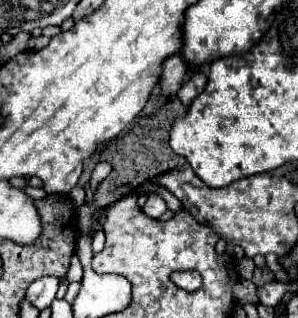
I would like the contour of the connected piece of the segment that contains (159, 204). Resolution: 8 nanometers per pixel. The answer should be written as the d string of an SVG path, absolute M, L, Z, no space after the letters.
M149 194L149 198L147 198L147 202L145 202L145 206L143 206L143 212L149 216L149 218L161 218L165 212L167 212L167 204L165 204L165 200L161 198L161 196L157 196L157 194Z

